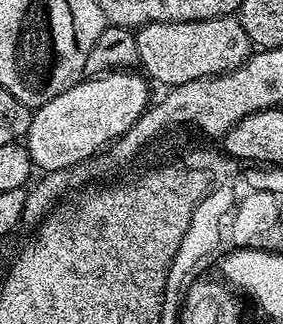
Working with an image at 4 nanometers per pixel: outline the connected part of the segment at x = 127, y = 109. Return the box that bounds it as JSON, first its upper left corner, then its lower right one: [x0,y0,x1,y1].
[24,71,152,173]

